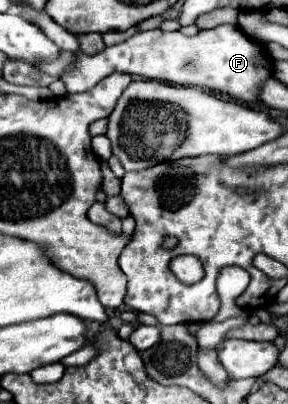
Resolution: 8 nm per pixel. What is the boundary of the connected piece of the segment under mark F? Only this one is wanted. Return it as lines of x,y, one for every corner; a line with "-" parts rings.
222,24
210,30
202,30
196,36
184,36
180,30
162,32
156,28
134,34
116,46
106,46
94,56
78,50
74,52
74,62
60,78
64,80
68,94
76,94
94,88
102,78
114,72
126,72
180,86
208,88
210,92
222,92
246,104
258,102
258,84
270,76
266,50
260,44
252,44
252,40
242,30
238,30
238,26

